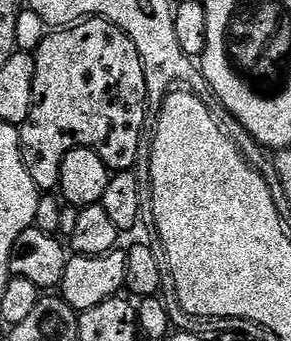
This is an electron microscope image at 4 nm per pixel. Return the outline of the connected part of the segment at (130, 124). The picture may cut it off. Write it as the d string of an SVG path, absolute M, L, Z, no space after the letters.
M87 18L73 26L59 28L57 30L47 31L44 42L40 42L37 52L33 53L36 62L36 78L34 79L34 105L28 114L28 118L20 126L20 135L22 137L22 157L24 166L28 166L28 174L32 174L32 182L43 193L50 194L55 191L60 182L60 162L64 154L73 148L90 148L109 166L111 173L129 172L133 169L136 158L140 154L140 134L146 126L146 110L148 101L146 98L146 79L144 78L144 66L142 65L142 56L136 50L132 38L124 34L112 22L101 18Z

